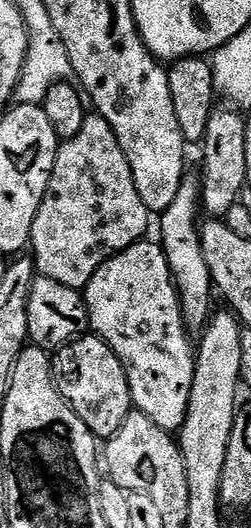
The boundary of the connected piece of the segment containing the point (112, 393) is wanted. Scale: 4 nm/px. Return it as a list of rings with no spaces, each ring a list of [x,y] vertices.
[[[86,333],[66,347],[58,347],[52,361],[53,380],[57,383],[59,393],[68,401],[71,409],[75,409],[83,425],[87,425],[87,429],[91,429],[98,440],[111,438],[119,425],[127,421],[129,412],[134,410],[127,373],[119,357],[115,357],[113,350],[102,339]]]

